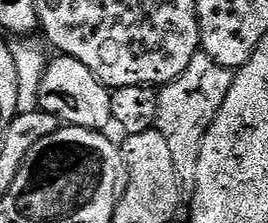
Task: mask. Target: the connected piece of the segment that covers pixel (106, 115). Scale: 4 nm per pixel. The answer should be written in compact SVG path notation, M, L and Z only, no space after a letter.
M59 54L48 63L40 81L37 102L42 111L53 114L64 125L73 128L91 128L94 132L103 132L113 124L115 105L112 89L99 81L89 66L77 62L77 58L72 56Z

